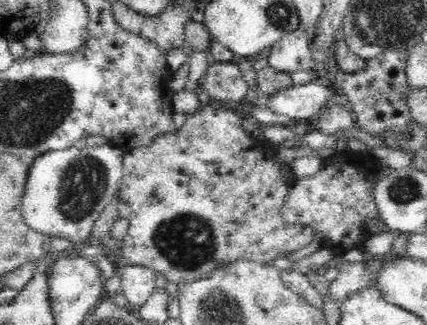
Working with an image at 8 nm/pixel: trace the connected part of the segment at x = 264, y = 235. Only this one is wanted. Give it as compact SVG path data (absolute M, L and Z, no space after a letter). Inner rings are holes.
M207 104L203 108L189 115L189 120L181 127L177 134L165 134L164 137L157 138L155 145L149 149L133 150L124 154L122 160L122 177L120 187L116 198L118 204L129 204L132 214L128 219L130 221L129 231L123 238L125 246L116 249L115 253L128 258L133 265L141 265L156 270L163 274L167 280L175 282L177 285L193 285L199 280L211 278L211 274L217 270L225 270L237 261L256 262L257 264L271 265L277 258L291 256L305 246L309 246L315 240L317 229L315 225L305 225L299 222L287 222L284 218L285 204L289 202L292 188L295 186L298 178L293 175L291 165L283 162L279 158L279 146L271 143L265 138L253 137L249 131L243 127L239 118L231 109L217 109Z

